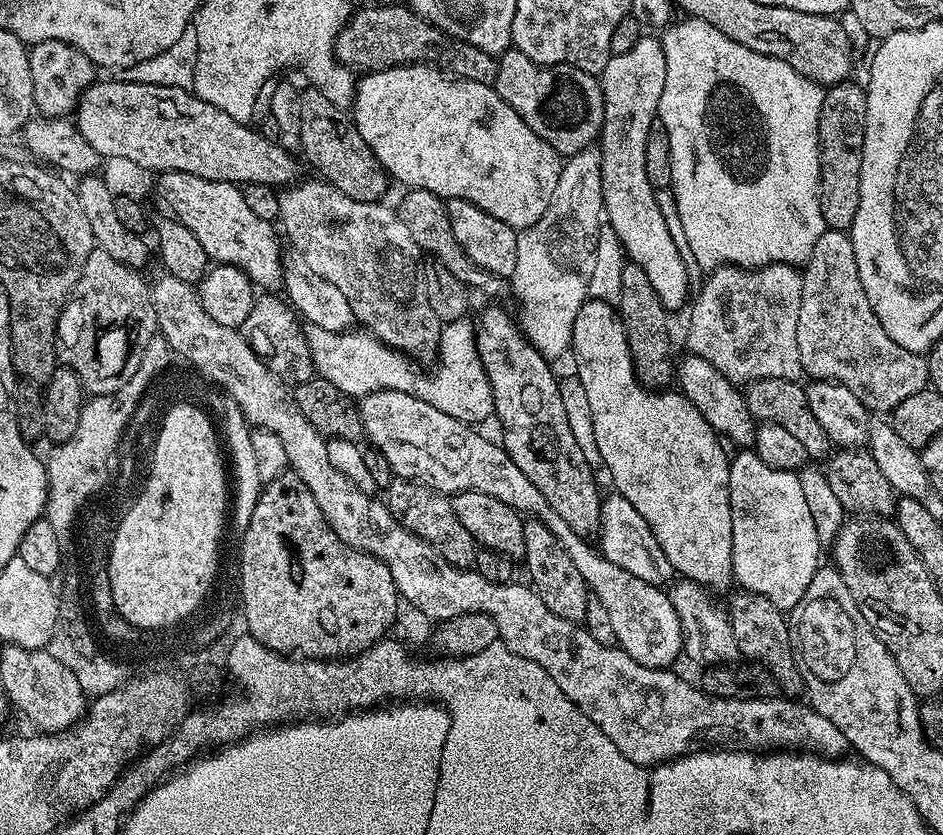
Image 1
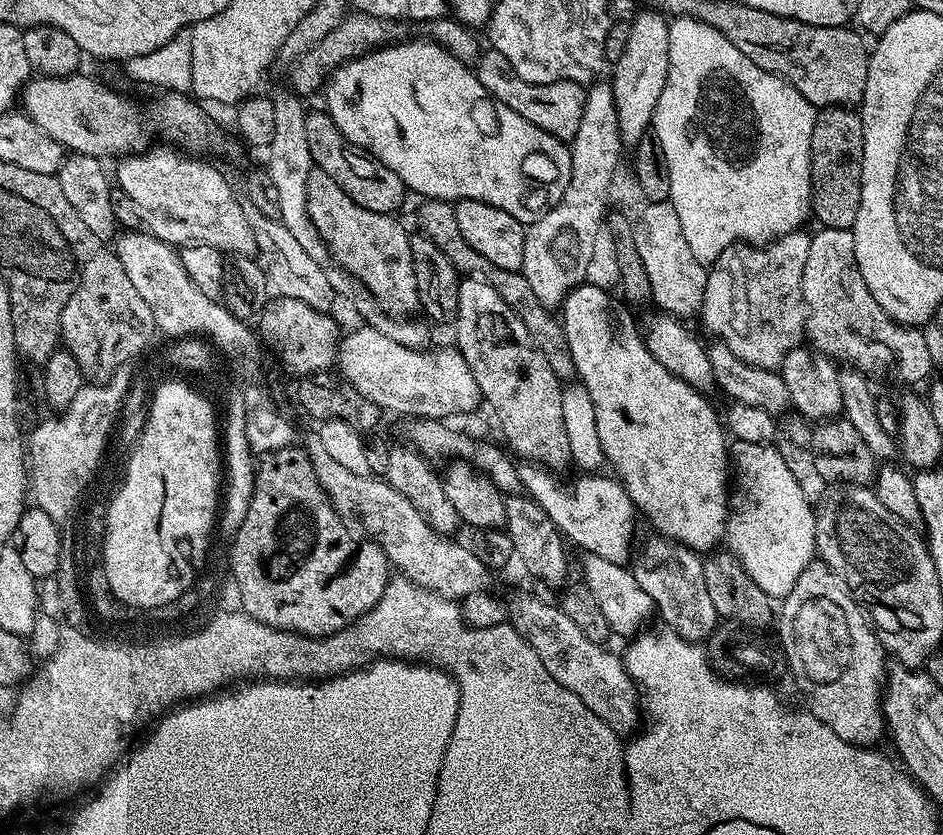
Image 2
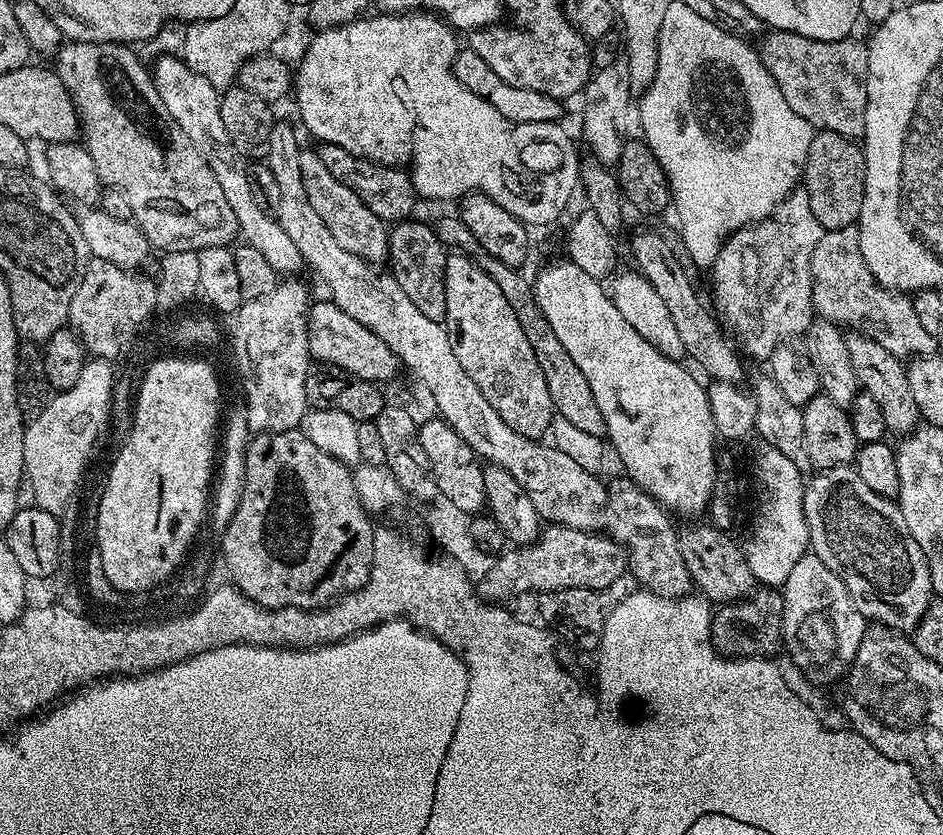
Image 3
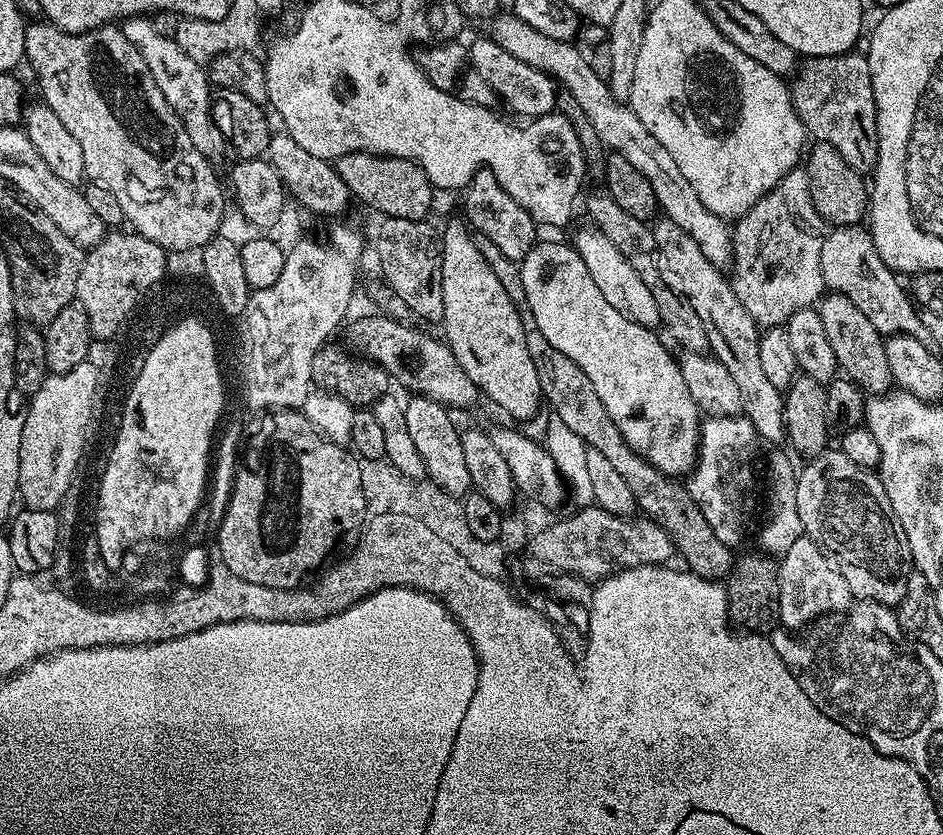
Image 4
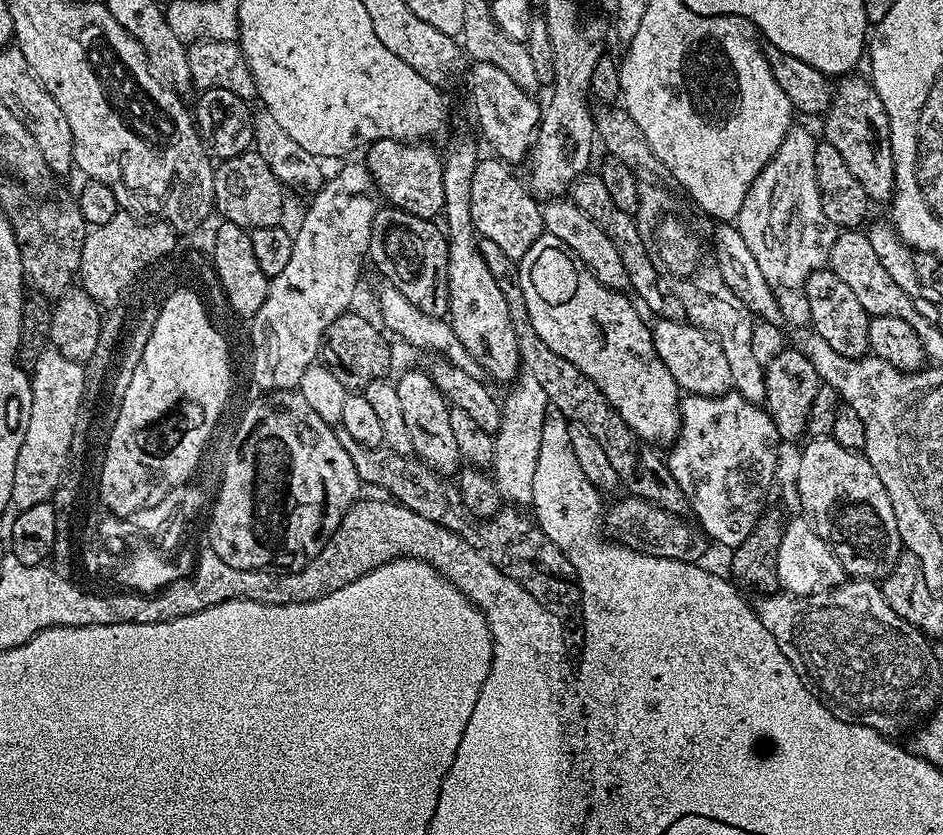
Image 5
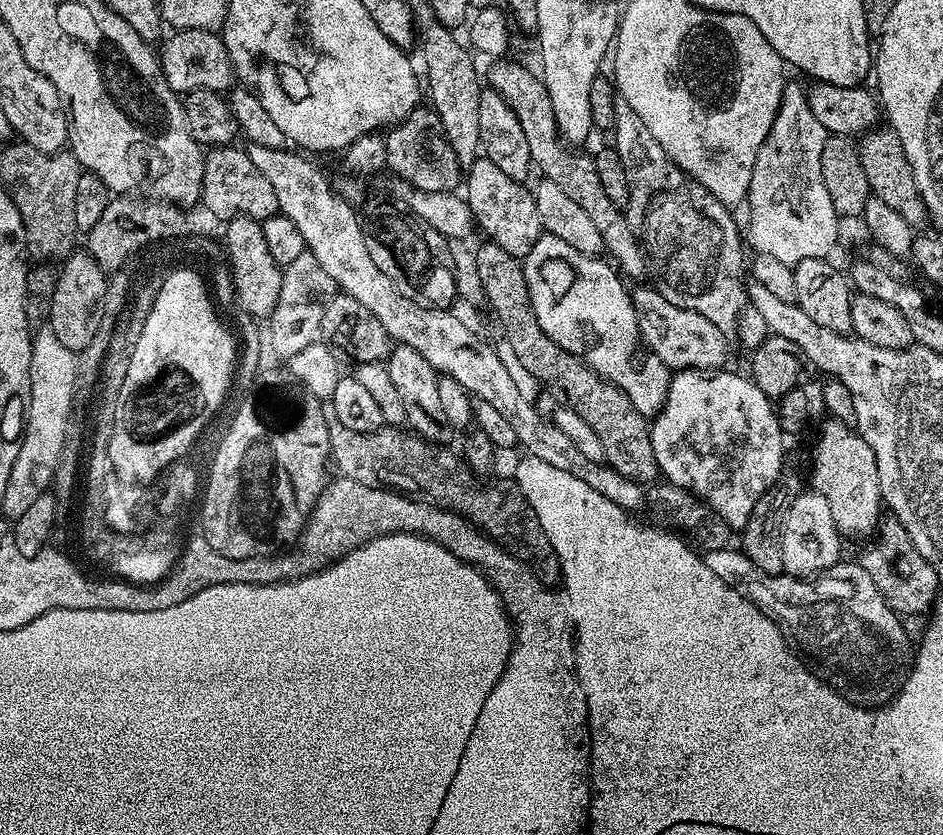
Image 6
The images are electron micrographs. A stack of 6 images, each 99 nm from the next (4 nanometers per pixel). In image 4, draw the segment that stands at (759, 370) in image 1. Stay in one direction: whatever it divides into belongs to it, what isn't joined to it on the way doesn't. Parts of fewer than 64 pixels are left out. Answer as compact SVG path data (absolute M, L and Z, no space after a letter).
M800 166L790 169L745 216L735 221L730 283L752 321L761 329L787 325L799 308L813 307L825 295L822 278L822 242L825 235L826 221L814 206L810 178Z

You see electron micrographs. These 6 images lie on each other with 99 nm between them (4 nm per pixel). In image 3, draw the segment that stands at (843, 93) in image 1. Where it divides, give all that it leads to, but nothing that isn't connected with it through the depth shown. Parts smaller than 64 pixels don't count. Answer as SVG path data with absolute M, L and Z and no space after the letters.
M813 131L802 187L810 198L810 210L814 210L814 218L818 218L820 225L829 232L853 227L860 218L865 186L866 162L863 147L855 140L847 140L842 134Z

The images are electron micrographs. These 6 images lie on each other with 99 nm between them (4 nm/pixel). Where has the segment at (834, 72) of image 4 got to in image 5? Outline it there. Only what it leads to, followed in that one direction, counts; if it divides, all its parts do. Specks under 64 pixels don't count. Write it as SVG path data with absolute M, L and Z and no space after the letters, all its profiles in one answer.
M857 74L841 76L835 81L832 93L832 105L823 113L823 139L838 154L842 154L850 174L862 182L869 201L891 201L896 191L894 182L894 154L890 146L890 118L886 114L886 106L882 106L882 98L878 98L876 87L871 79L864 80Z

